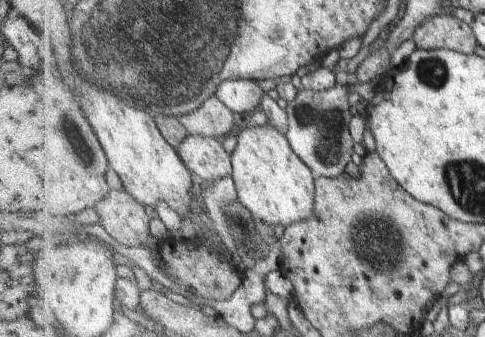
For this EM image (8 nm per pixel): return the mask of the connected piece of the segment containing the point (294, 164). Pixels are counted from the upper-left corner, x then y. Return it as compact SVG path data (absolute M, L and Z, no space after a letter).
M241 124L234 133L237 145L232 154L233 178L239 200L252 212L255 219L273 226L291 225L308 221L315 210L316 179L311 167L296 153L289 139L279 129L267 125L246 126Z

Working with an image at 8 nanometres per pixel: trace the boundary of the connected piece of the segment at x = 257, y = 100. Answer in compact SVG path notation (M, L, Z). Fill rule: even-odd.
M235 79L223 81L215 95L239 116L258 110L266 92L255 80Z

